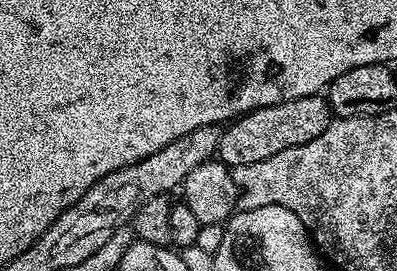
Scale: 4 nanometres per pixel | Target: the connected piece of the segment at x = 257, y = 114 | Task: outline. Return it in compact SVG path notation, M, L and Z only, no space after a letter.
M322 93L251 110L240 118L228 121L222 127L217 151L218 161L234 168L245 164L257 164L257 160L269 160L269 156L277 156L277 152L285 152L285 148L309 144L309 140L321 136L321 132L329 128L332 120L331 105Z

